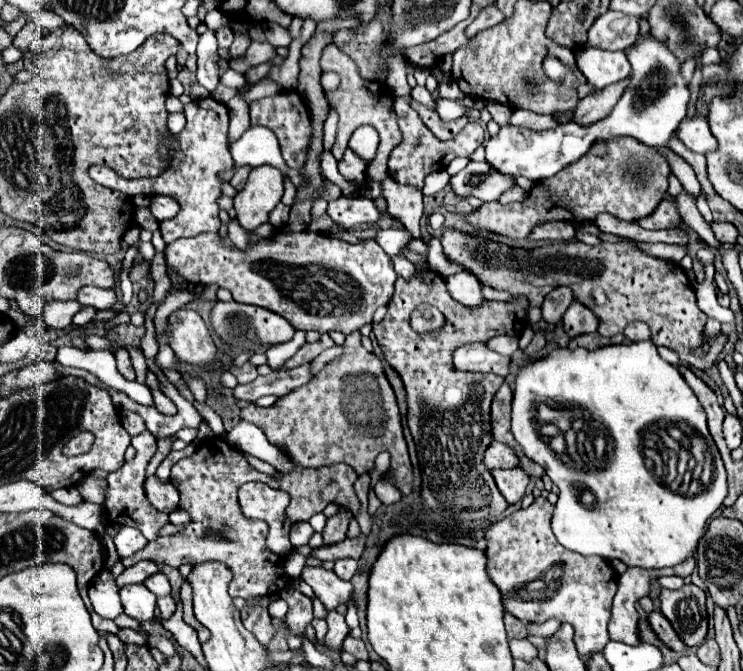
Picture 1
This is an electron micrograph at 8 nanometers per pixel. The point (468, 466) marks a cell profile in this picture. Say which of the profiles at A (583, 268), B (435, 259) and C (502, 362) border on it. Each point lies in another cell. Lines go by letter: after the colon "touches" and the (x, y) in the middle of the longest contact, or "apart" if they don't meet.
A: touches (525, 297)
B: touches (437, 273)
C: touches (472, 371)

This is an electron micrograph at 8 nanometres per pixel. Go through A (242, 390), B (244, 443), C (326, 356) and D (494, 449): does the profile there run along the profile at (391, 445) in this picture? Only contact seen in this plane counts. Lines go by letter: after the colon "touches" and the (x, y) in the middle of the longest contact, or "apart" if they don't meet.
A: touches (296, 389)
B: touches (261, 431)
C: touches (329, 361)
D: apart

